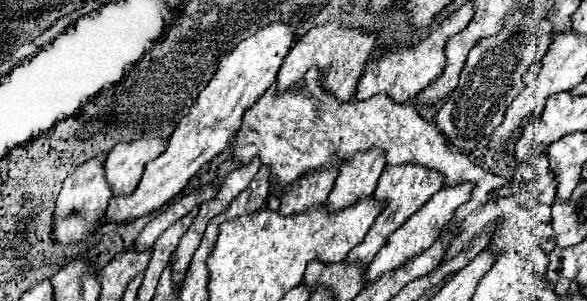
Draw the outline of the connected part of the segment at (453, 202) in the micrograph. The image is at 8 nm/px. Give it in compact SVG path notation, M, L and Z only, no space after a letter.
M458 183L458 185L452 185L452 187L444 187L442 191L434 193L430 197L430 201L426 201L426 205L422 205L422 209L418 209L402 227L398 227L390 237L388 241L384 243L384 247L376 253L376 257L372 259L372 263L368 265L368 271L366 271L366 285L370 285L370 281L378 279L382 273L388 273L388 271L394 271L398 265L404 265L404 261L408 261L410 257L422 253L424 249L428 249L428 245L432 245L438 237L438 233L448 225L448 221L454 217L454 211L470 201L470 193L472 193L474 185L472 183Z

